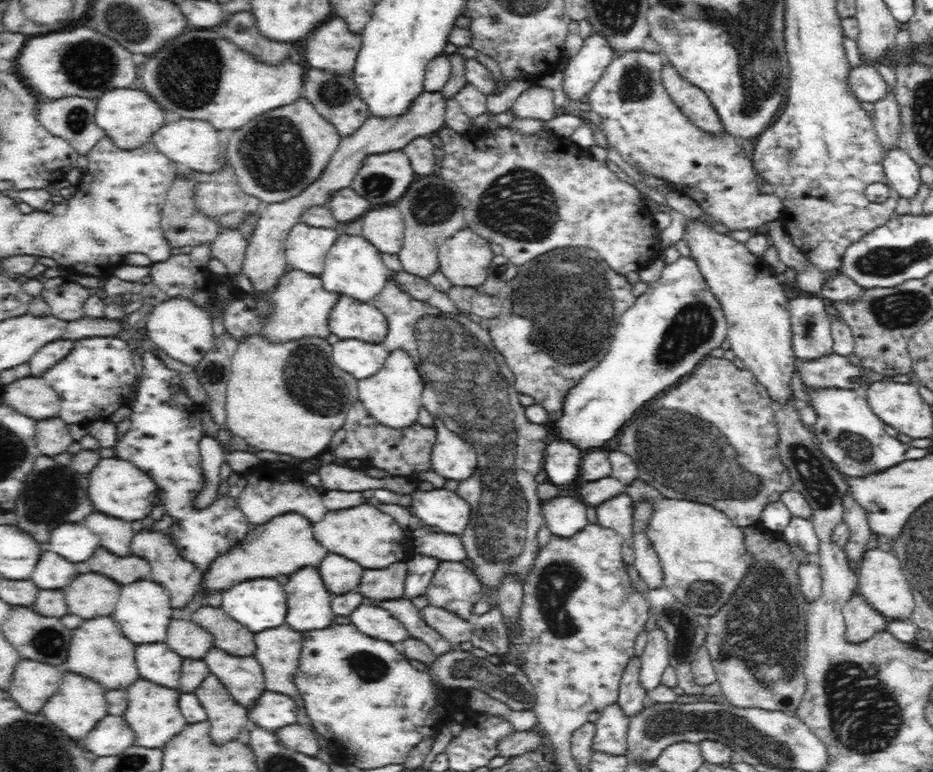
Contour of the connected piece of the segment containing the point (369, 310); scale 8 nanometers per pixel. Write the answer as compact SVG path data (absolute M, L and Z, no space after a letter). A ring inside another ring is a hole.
M340 296L330 312L328 327L339 340L358 339L378 344L387 335L386 316L370 302L360 303Z

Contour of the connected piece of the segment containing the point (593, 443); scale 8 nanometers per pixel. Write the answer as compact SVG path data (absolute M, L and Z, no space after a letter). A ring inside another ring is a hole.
M691 256L680 257L676 262L665 265L660 278L648 284L647 290L638 296L633 305L614 328L616 332L610 352L568 392L564 415L549 425L553 438L565 440L581 450L600 448L626 426L644 402L656 398L668 386L692 372L710 350L718 348L727 336L725 315L699 271L696 259Z

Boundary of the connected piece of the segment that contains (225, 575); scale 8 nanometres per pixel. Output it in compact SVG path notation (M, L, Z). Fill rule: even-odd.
M297 512L286 513L269 520L268 523L257 525L255 529L246 534L246 538L241 540L235 547L228 552L221 554L210 566L210 572L202 576L199 594L204 594L204 590L222 591L223 589L232 588L242 580L252 580L253 578L275 578L279 574L290 576L296 574L298 570L306 567L318 567L322 559L329 552L324 548L313 535L313 524L306 517L299 515Z

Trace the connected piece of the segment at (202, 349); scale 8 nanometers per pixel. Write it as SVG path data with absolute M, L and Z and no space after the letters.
M170 298L158 305L147 316L148 323L145 328L147 335L160 350L164 350L170 358L182 362L182 364L197 364L202 360L204 354L214 346L214 331L212 331L212 320L206 311L197 304L184 298Z

